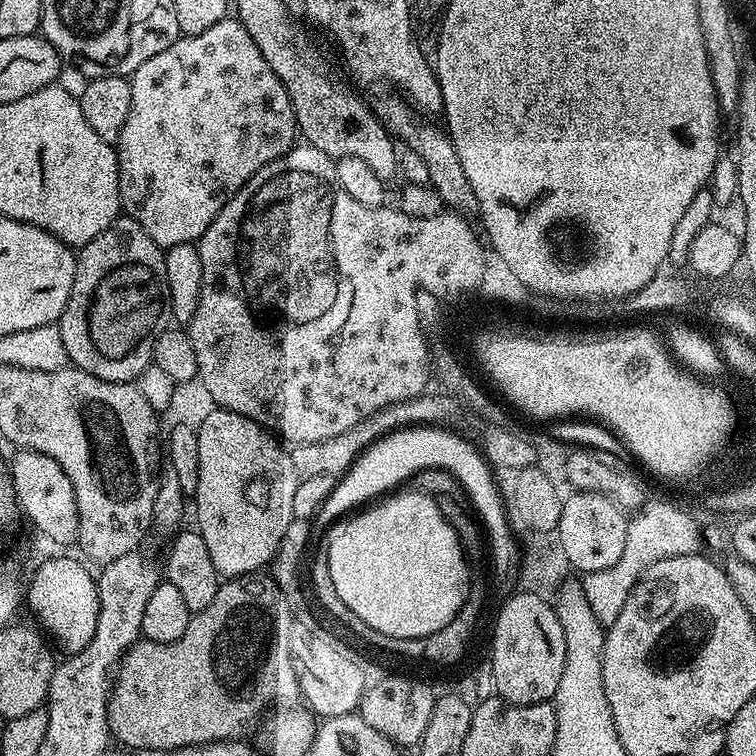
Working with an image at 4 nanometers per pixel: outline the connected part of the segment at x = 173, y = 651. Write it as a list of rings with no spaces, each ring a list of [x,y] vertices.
[[[249,574],[225,579],[218,594],[214,594],[214,602],[193,615],[186,634],[178,642],[159,644],[141,639],[128,649],[114,673],[108,698],[109,733],[128,748],[167,754],[182,747],[239,737],[247,724],[259,718],[263,708],[271,709],[277,702],[287,701],[284,700],[287,696],[300,696],[300,684],[292,665],[294,648],[288,645],[292,616],[293,609],[270,575]]]

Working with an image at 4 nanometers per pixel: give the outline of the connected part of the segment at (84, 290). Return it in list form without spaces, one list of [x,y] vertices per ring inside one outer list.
[[[127,214],[117,216],[116,221],[110,226],[106,226],[106,230],[102,230],[102,234],[98,234],[98,238],[94,238],[90,243],[83,245],[79,249],[76,258],[76,269],[74,270],[74,286],[70,290],[70,298],[64,307],[64,313],[60,315],[58,327],[62,334],[62,346],[66,346],[66,354],[68,355],[68,364],[73,368],[81,368],[86,374],[90,374],[99,380],[106,382],[118,382],[119,384],[127,384],[129,382],[139,381],[144,372],[153,363],[153,352],[155,350],[155,340],[162,335],[165,328],[169,327],[172,311],[170,310],[170,290],[166,282],[166,262],[164,261],[165,249],[159,248],[154,242],[154,238],[150,238],[150,234],[146,234],[146,230],[142,230],[142,226],[138,226],[138,222],[134,222]]]

